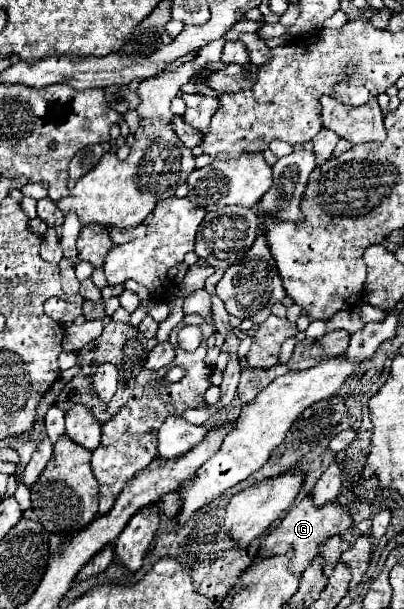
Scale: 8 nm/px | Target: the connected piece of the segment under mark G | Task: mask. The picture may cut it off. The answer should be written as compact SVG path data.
M306 496L298 506L294 506L284 518L282 522L270 530L270 534L264 538L264 542L258 548L258 556L260 558L270 558L276 554L286 554L288 550L294 550L294 556L290 560L290 572L294 576L302 576L302 572L312 564L312 560L316 556L320 556L318 546L322 542L326 542L328 538L348 530L352 526L352 516L348 514L348 510L344 506L340 506L338 502L328 502L328 506L322 508L314 508L312 506L312 498Z

